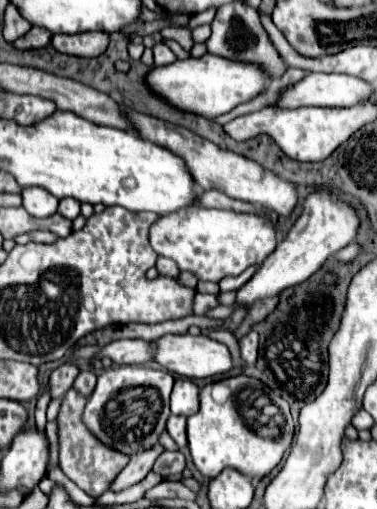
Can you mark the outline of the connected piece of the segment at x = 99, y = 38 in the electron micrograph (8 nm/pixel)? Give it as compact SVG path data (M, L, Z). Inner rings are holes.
M76 33L76 35L54 35L52 45L56 51L78 55L78 57L98 57L108 49L110 37L106 33Z

